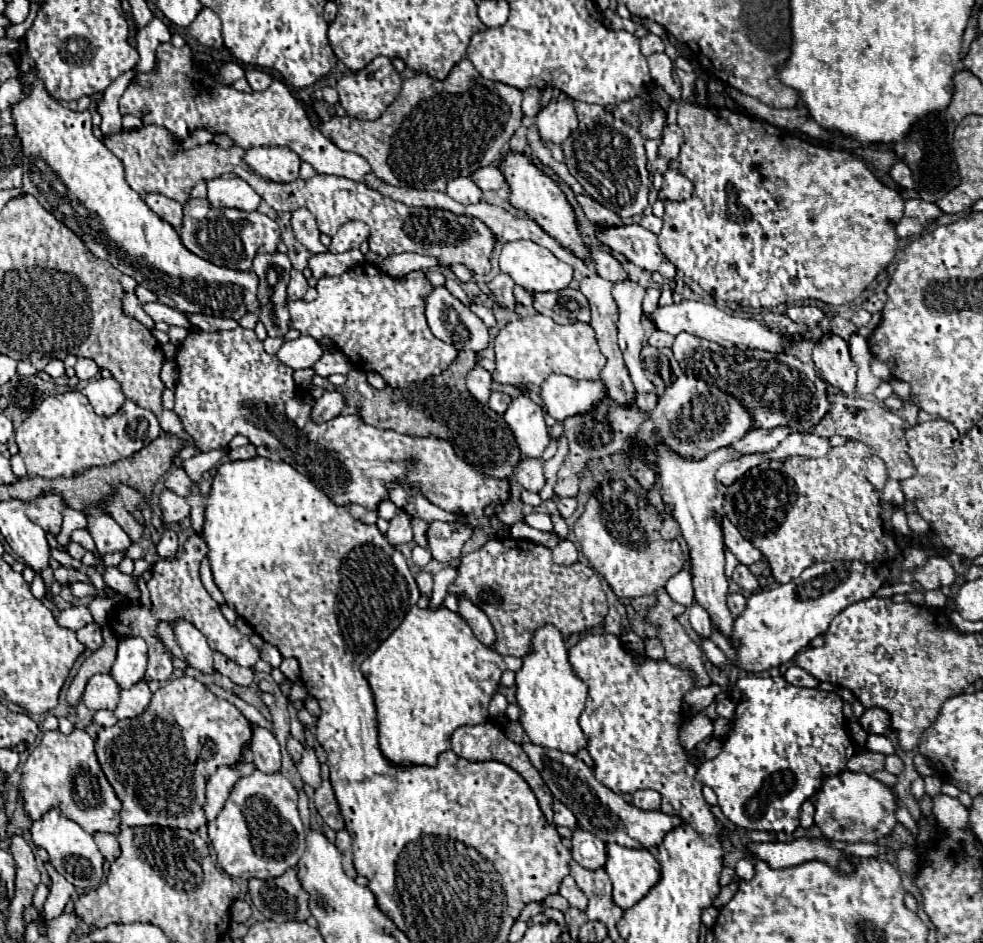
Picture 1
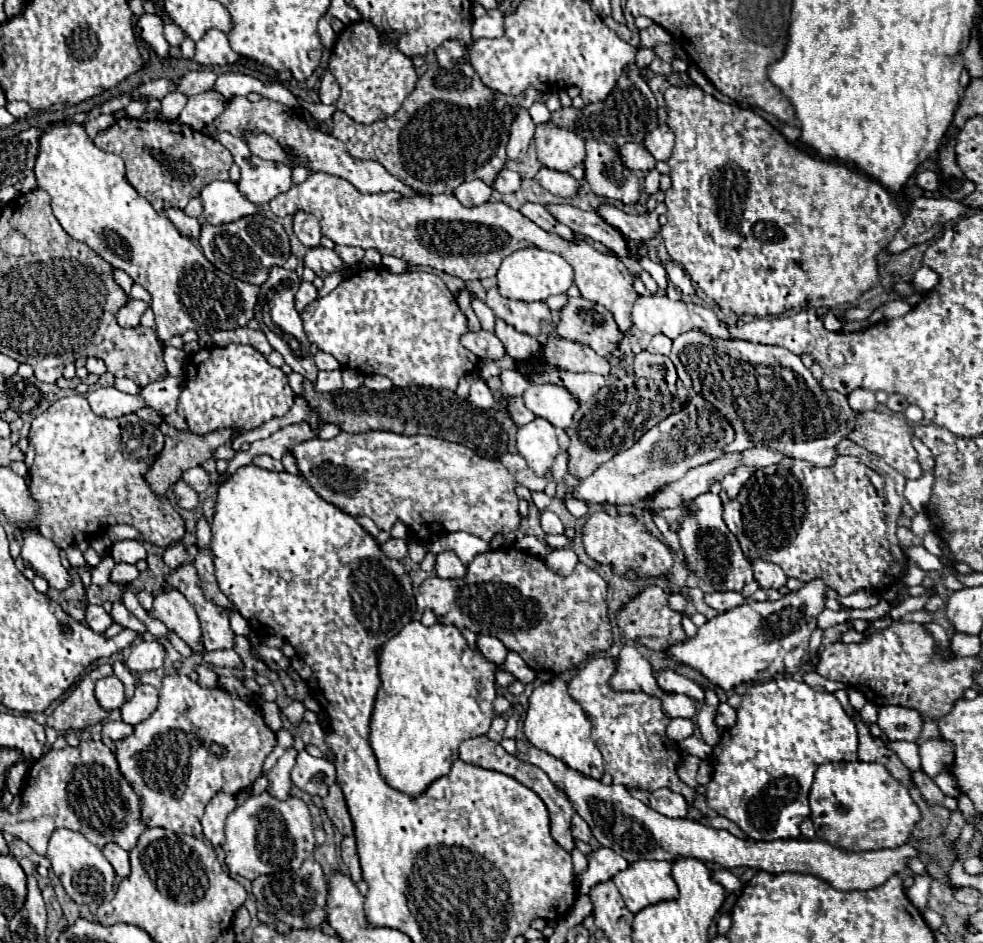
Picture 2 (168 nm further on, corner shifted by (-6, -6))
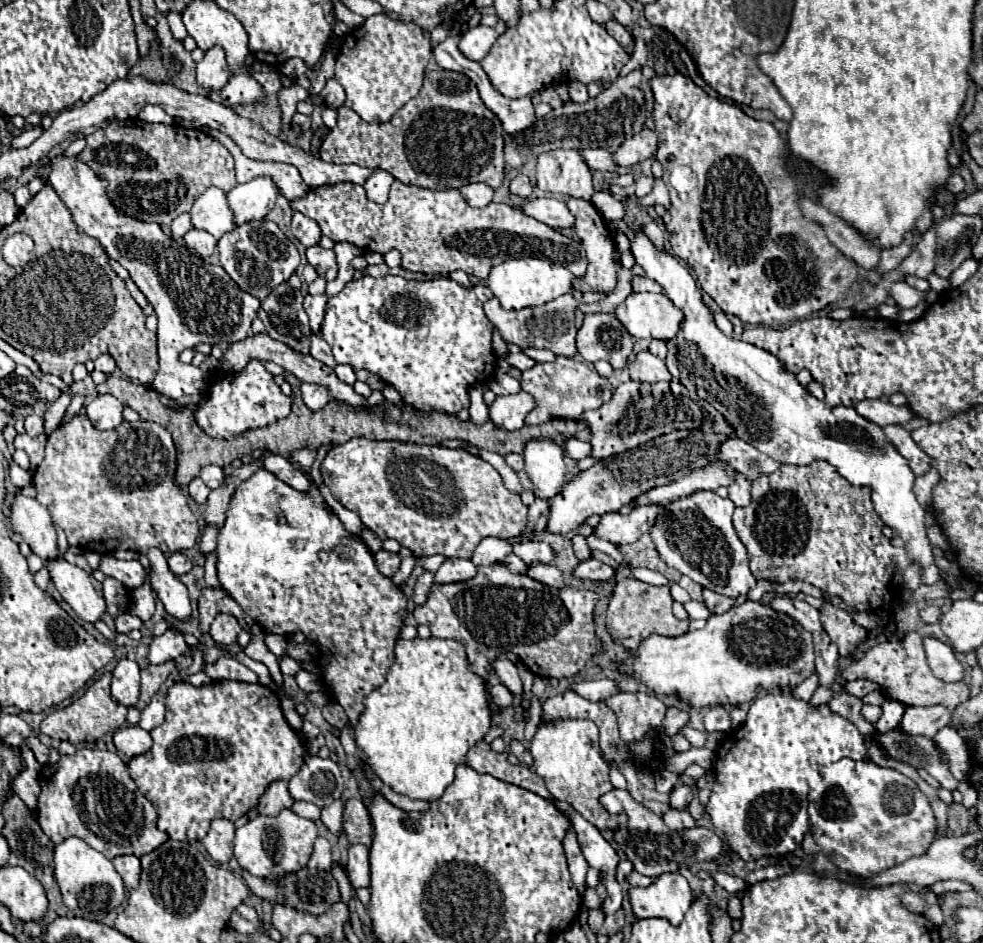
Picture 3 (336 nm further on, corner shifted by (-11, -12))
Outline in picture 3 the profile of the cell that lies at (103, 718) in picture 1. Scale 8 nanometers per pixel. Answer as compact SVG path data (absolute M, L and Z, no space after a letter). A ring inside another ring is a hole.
M139 726L119 728L113 734L113 742L115 742L117 750L123 752L125 756L129 756L129 758L145 754L151 748L151 736L149 736L149 732L143 730L143 728L139 728Z

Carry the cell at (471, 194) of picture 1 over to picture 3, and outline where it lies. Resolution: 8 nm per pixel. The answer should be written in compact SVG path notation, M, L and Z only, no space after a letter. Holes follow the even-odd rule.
M481 182L461 186L459 190L461 190L461 196L467 200L467 204L475 206L475 208L483 208L493 200L493 188L489 188L487 184L481 184Z

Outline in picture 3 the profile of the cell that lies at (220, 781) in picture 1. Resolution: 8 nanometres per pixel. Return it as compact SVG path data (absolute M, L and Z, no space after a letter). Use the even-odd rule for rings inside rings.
M217 818L217 820L211 822L211 828L209 828L207 836L201 842L203 842L207 854L215 862L227 864L229 858L233 856L233 836L235 836L233 822Z

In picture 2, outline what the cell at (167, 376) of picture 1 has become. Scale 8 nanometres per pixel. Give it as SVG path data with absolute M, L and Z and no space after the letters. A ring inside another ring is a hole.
M166 346L164 348L164 362L168 368L170 376L182 376L184 374L184 364L186 364L186 354L180 348Z

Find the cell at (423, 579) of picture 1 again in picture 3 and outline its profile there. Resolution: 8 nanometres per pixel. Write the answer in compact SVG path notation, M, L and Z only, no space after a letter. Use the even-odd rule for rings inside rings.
M505 564L479 566L477 576L467 582L457 584L433 584L429 600L413 610L417 624L425 624L433 638L453 638L463 644L469 670L485 680L485 660L493 662L505 652L517 654L531 672L541 674L541 678L571 678L575 676L591 654L601 650L601 642L595 636L593 608L597 604L597 594L589 590L575 588L549 588L541 582L531 580L527 574L511 574Z

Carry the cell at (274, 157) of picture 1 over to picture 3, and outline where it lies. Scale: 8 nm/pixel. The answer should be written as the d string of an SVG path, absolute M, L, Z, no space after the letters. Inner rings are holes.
M255 178L247 184L237 184L227 194L227 204L233 210L233 222L245 224L253 220L263 220L275 206L279 190L271 178Z

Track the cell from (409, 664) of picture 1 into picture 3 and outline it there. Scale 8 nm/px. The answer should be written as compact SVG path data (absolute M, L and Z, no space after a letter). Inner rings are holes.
M413 638L395 642L395 660L385 682L363 700L363 712L355 726L357 746L375 774L397 794L411 800L439 800L453 782L455 766L465 762L465 754L491 728L491 702L485 682L469 670L465 648L457 640Z

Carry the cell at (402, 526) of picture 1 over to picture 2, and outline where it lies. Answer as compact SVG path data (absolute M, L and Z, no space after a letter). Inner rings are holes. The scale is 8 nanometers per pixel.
M390 538L386 544L382 544L382 550L384 550L384 554L388 554L388 558L404 560L408 554L408 544L406 544L406 540Z

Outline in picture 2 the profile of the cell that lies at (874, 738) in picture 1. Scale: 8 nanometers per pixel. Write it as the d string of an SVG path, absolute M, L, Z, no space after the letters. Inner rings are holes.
M888 742L886 744L896 756L902 760L902 764L910 770L920 770L920 756L918 756L918 746L914 742Z

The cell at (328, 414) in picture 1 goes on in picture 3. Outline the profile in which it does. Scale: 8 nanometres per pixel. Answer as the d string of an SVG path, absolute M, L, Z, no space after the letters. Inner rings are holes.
M259 458L255 464L245 464L245 466L237 468L237 470L233 470L233 474L225 478L223 486L211 490L211 494L207 498L207 506L205 506L205 522L207 524L211 524L215 528L223 526L223 522L225 522L225 510L229 506L229 500L231 500L235 488L243 480L247 480L261 466L263 466L263 458Z

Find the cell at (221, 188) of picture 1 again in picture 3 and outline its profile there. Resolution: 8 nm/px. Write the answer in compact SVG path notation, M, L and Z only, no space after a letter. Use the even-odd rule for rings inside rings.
M209 188L193 202L191 224L197 230L205 230L215 238L221 238L225 232L235 228L233 212L227 206L227 196L219 188Z

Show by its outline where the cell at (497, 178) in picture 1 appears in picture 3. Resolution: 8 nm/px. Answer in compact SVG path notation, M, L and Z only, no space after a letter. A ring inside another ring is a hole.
M517 174L513 180L511 180L511 194L517 194L521 198L529 198L533 192L533 186L529 182L529 178L525 174Z

